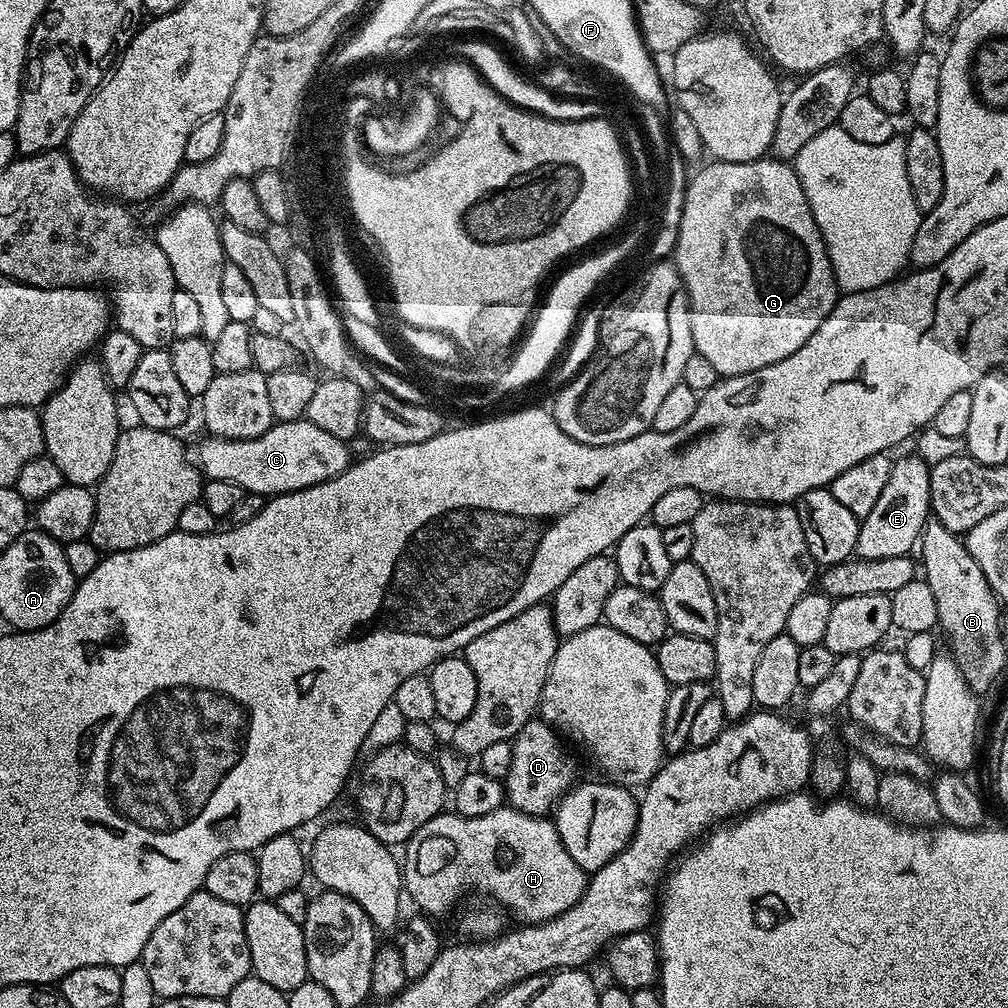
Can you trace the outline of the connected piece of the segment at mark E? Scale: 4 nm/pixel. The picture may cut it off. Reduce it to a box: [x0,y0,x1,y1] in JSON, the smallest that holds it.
[855,456,932,560]

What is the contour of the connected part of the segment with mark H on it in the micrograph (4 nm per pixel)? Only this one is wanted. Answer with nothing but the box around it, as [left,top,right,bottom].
[402,806,589,925]

